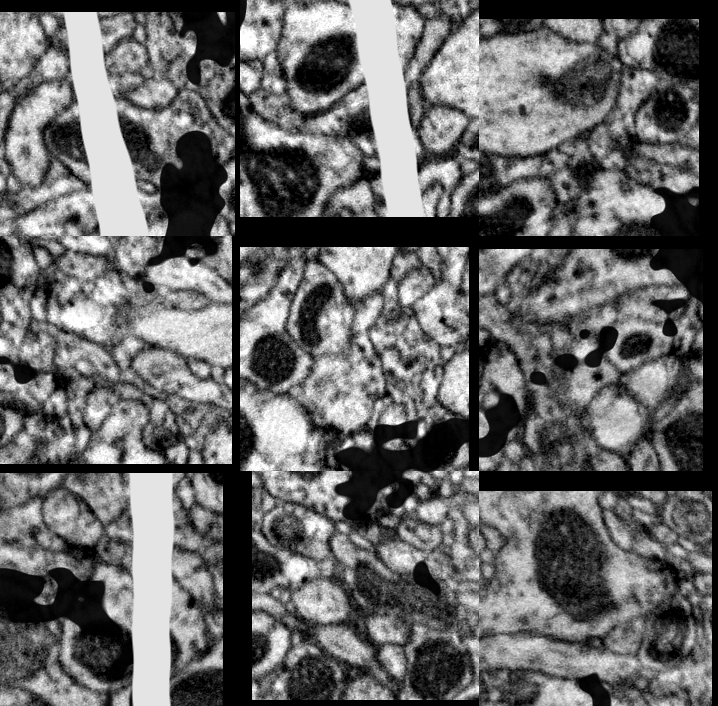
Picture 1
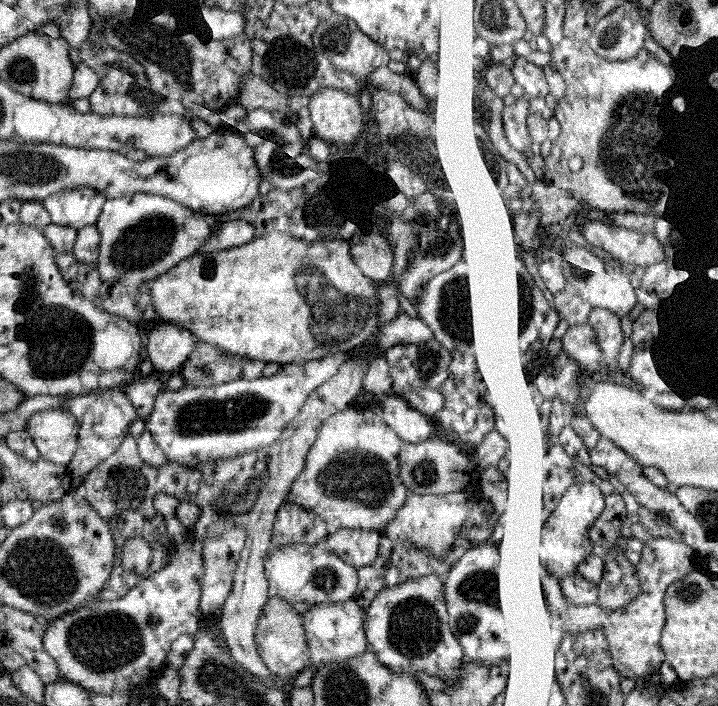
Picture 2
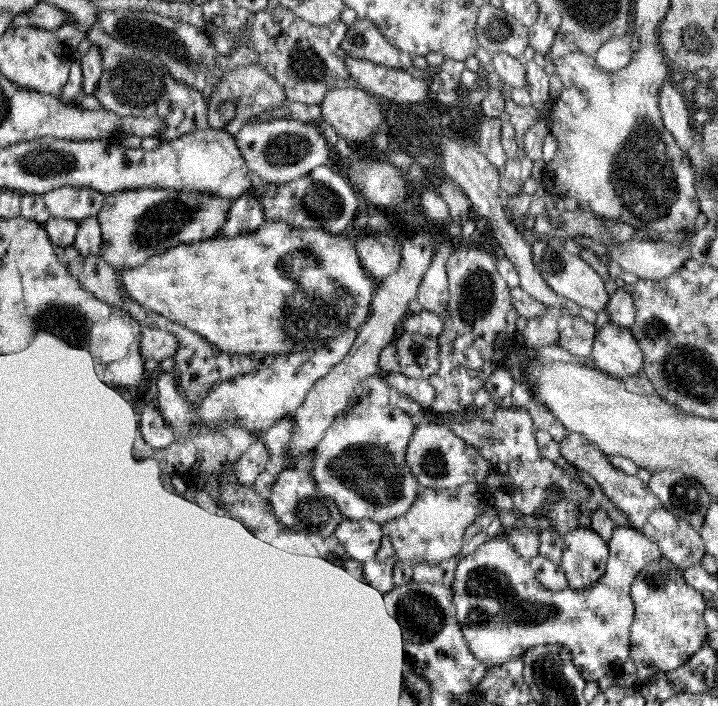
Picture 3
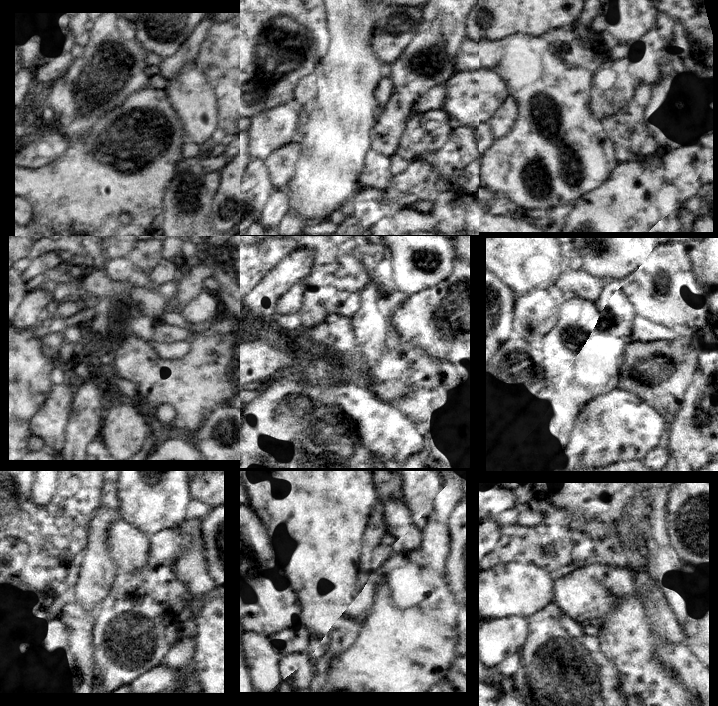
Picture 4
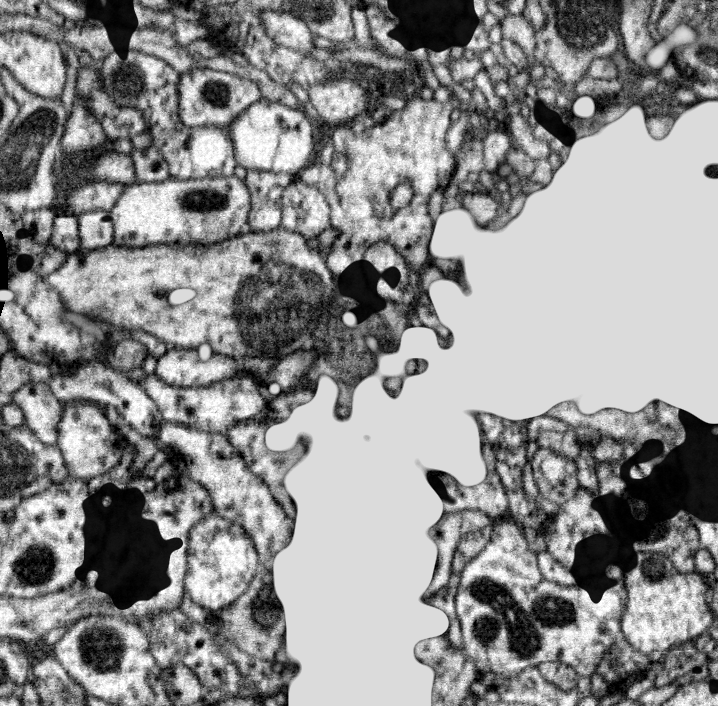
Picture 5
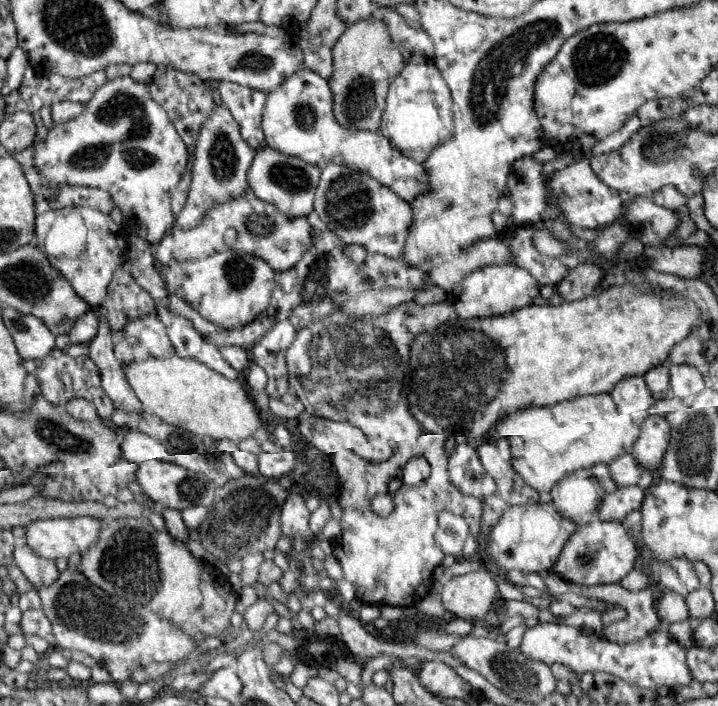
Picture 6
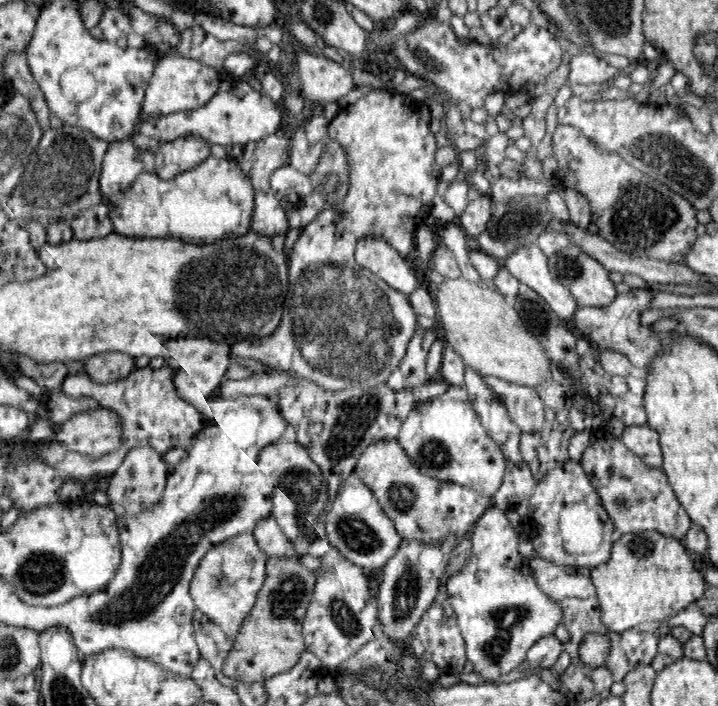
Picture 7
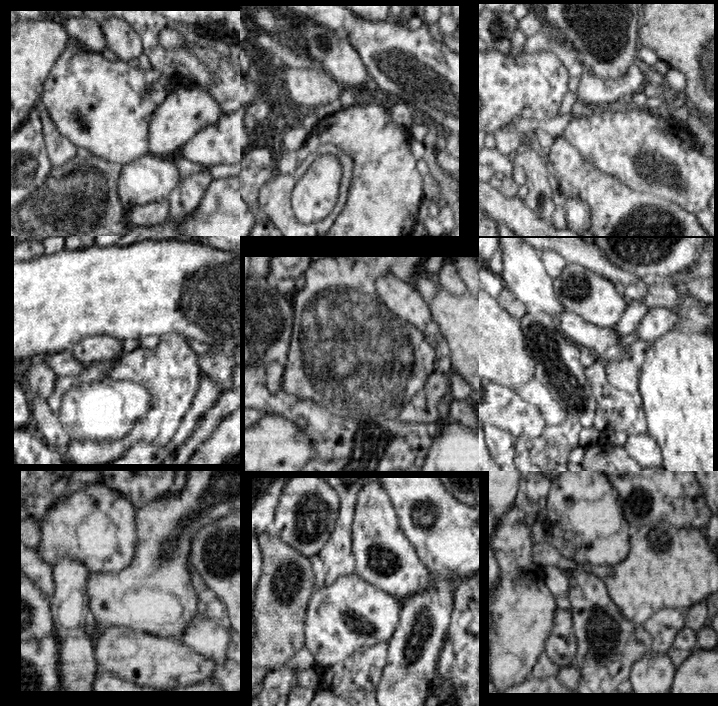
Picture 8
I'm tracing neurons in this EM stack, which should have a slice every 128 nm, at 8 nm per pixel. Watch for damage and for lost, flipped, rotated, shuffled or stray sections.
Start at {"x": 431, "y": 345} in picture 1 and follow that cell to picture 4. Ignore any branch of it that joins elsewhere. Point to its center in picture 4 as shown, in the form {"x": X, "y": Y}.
{"x": 615, "y": 83}

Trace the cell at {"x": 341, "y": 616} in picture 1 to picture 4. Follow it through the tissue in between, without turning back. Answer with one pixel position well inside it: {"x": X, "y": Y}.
{"x": 125, "y": 431}

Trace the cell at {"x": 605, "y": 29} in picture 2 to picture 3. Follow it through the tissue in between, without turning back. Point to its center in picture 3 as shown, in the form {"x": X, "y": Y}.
{"x": 615, "y": 55}

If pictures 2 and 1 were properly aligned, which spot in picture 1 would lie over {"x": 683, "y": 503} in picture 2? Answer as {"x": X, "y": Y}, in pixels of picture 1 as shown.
{"x": 225, "y": 386}

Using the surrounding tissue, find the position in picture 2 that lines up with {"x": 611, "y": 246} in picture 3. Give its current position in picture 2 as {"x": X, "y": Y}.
{"x": 616, "y": 236}

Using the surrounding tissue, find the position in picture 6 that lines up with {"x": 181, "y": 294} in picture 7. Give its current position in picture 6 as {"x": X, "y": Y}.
{"x": 520, "y": 353}

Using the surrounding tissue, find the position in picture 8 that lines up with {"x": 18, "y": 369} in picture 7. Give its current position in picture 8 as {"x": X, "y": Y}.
{"x": 21, "y": 351}

